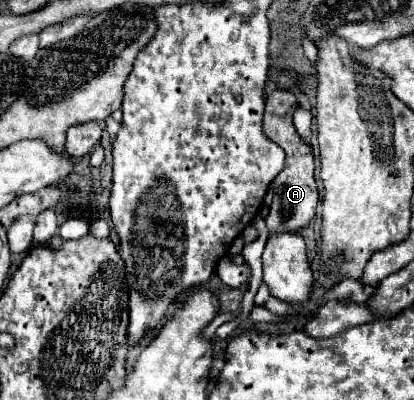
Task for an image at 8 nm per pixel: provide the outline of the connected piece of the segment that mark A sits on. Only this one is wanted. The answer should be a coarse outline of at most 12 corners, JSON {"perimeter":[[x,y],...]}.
{"perimeter":[[271,89],[263,131],[285,151],[269,233],[305,227],[319,203],[315,157],[289,89]]}

